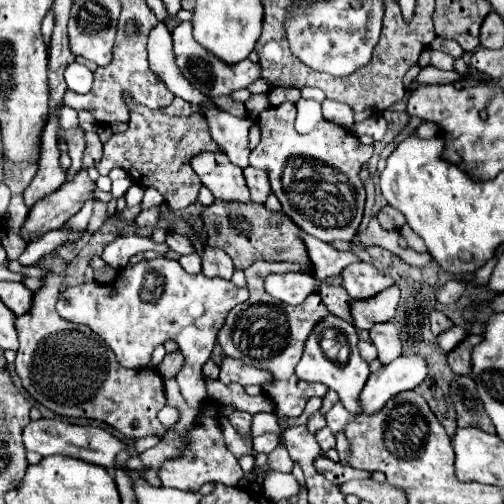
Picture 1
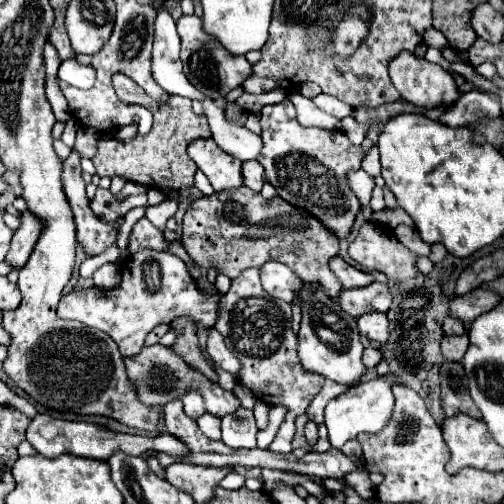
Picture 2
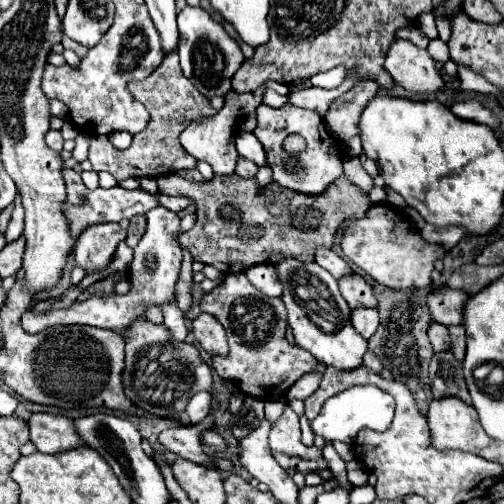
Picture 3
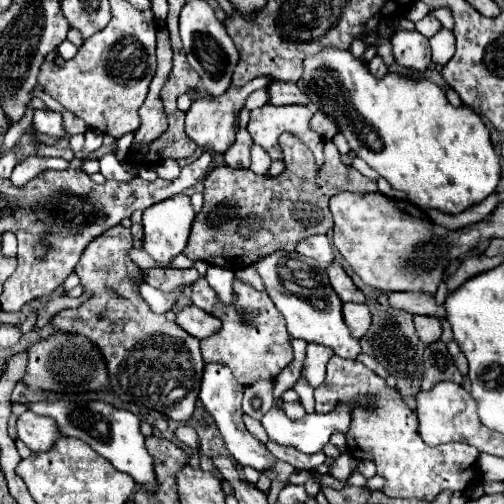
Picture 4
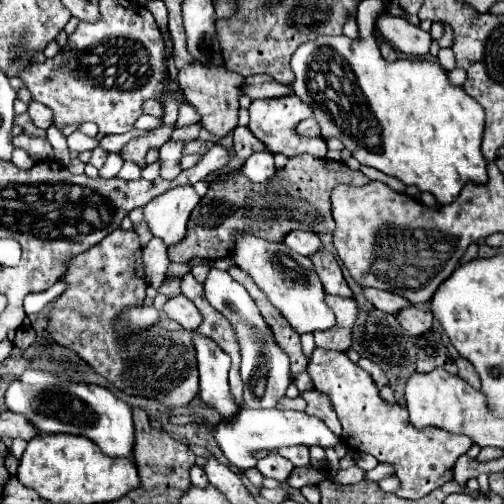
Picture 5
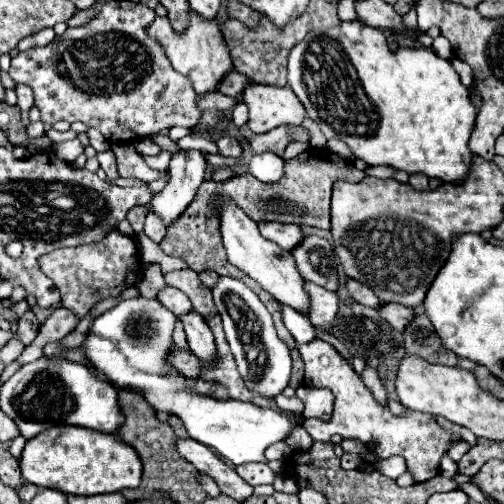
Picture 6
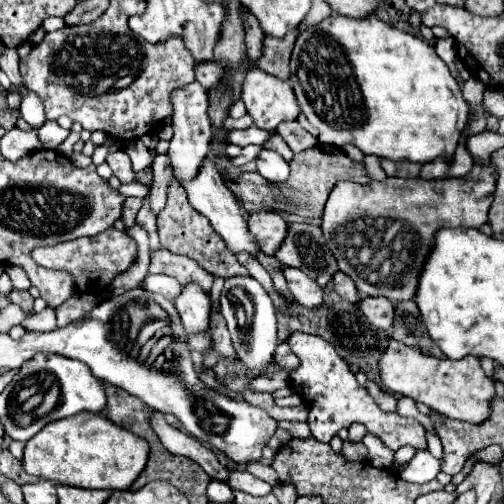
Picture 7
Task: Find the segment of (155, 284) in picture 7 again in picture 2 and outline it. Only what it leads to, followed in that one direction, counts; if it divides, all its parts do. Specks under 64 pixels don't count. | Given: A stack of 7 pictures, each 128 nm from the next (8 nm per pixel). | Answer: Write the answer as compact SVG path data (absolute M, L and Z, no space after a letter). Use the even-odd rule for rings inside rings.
M216 328L208 330L208 340L206 340L206 352L210 356L210 360L220 366L222 370L228 370L230 374L236 376L236 372L240 370L240 362L236 360L236 356L226 348L224 338L220 336L220 332Z

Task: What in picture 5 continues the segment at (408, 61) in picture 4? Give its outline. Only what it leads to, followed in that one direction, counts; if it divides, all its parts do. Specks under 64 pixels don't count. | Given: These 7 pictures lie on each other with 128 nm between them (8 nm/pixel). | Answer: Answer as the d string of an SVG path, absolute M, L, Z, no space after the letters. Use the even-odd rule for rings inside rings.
M382 12L376 18L376 34L384 36L384 40L392 48L396 48L404 54L410 54L410 56L428 54L428 48L432 42L428 32L424 32L422 28L412 26L408 20L392 16L388 12Z

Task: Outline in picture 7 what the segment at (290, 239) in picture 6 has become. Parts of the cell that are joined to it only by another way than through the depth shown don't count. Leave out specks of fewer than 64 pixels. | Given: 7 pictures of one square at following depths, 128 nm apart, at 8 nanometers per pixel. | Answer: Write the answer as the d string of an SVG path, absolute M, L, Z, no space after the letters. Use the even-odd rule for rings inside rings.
M258 210L250 214L248 230L264 254L274 254L286 236L288 224L278 212Z

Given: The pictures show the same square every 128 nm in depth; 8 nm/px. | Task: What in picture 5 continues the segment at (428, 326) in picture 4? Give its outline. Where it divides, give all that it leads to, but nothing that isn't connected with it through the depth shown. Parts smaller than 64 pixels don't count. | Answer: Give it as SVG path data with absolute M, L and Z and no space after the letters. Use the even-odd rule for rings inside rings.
M412 304L396 312L396 320L410 336L420 336L420 332L428 332L428 328L432 328L432 322L434 322L428 310Z

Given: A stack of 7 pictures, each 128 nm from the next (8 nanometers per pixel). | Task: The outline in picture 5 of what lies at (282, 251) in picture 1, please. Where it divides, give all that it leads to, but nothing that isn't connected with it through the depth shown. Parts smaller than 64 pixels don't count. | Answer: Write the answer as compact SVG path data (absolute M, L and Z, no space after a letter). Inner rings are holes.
M298 154L264 184L252 184L244 176L230 176L226 180L212 182L208 194L192 210L184 240L168 248L168 258L170 262L190 262L192 258L226 258L232 252L234 230L250 230L272 242L280 242L284 234L292 230L312 230L316 234L332 232L334 222L330 214L330 192L342 182L364 186L370 178L366 178L360 170L350 170L344 162Z

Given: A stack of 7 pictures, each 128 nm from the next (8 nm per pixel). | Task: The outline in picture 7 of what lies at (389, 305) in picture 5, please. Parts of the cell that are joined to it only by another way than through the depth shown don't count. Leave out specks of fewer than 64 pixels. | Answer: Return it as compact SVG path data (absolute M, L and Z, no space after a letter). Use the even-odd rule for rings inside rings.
M336 272L334 278L332 278L332 282L334 282L336 294L338 294L342 300L348 300L348 302L352 302L352 304L356 304L356 300L360 300L360 294L358 294L352 278L348 278L344 272Z

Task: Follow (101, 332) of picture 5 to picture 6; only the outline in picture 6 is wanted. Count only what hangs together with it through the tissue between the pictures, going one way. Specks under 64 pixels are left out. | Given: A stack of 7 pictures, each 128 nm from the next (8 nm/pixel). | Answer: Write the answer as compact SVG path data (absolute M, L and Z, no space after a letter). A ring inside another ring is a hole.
M112 230L108 236L98 240L96 244L82 244L74 248L58 248L44 256L40 256L42 272L54 280L54 284L62 292L62 306L74 310L80 318L84 318L90 308L108 296L118 296L124 288L134 286L136 274L140 272L138 248L134 238ZM174 346L174 356L170 360L172 360L172 366L178 372L184 372L184 376L188 376L188 378L196 378L200 372L198 358L186 350L180 350L178 346Z

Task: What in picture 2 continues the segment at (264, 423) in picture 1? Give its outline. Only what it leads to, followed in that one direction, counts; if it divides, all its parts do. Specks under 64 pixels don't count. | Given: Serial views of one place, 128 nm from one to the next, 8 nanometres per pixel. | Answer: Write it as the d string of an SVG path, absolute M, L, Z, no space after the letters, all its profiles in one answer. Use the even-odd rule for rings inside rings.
M237 383L234 389L234 394L240 400L242 406L253 410L257 402L257 398L254 396L254 393L251 390L245 386L242 386L242 384Z

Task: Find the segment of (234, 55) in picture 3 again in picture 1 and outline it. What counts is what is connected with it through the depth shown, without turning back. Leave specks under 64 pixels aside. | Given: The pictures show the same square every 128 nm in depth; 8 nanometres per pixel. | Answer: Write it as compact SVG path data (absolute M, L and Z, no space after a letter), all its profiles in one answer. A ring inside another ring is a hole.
M180 22L174 30L172 30L172 38L174 38L174 56L176 56L176 64L180 66L182 74L196 86L200 88L200 92L204 92L206 96L228 96L234 90L246 88L248 84L256 82L260 78L260 66L250 62L250 60L242 60L236 64L226 64L222 60L218 60L218 56L214 56L210 50L202 48L202 44L198 44L192 36L192 22Z

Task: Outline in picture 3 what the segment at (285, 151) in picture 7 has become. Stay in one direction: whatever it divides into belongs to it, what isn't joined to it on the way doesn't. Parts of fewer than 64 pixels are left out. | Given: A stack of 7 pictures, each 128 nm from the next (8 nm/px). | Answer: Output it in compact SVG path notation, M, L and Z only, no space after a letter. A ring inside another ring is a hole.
M362 78L352 90L348 90L330 104L328 108L330 112L324 114L324 122L330 128L332 136L336 136L336 140L344 142L356 136L356 120L364 104L368 104L370 96L376 94L378 94L378 84L374 84L372 78ZM238 158L238 162L236 162L236 174L238 176L242 176L242 178L254 178L256 172L258 172L258 166L254 166L246 158Z

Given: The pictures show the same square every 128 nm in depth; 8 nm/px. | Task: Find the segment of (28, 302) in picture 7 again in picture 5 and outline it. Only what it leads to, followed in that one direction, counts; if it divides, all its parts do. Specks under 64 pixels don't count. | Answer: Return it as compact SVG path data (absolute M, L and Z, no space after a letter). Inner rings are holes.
M22 326L16 330L16 338L14 338L14 346L18 350L26 350L28 346L32 346L36 342L36 332L32 326Z

